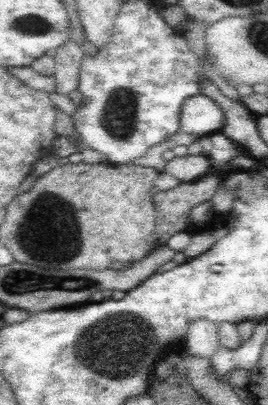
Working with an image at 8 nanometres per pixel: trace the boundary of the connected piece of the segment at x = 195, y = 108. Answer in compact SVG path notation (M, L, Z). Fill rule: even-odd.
M196 95L184 101L180 111L180 131L188 135L195 135L197 139L218 133L225 125L224 111L219 108L217 102L206 95Z

